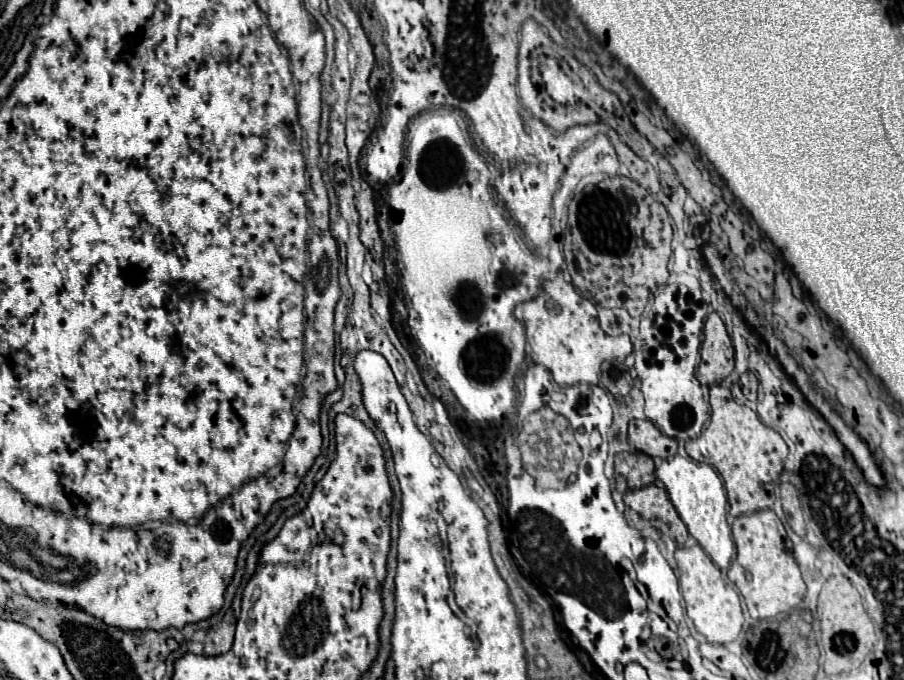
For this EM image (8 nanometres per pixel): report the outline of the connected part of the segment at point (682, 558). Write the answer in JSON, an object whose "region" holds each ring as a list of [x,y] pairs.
{"region":[[[697,544],[691,548],[677,548],[675,562],[679,568],[679,590],[685,598],[687,616],[693,620],[695,630],[713,644],[727,644],[735,640],[743,626],[743,610],[739,604],[739,594],[731,586],[731,582],[723,580],[719,568]]]}

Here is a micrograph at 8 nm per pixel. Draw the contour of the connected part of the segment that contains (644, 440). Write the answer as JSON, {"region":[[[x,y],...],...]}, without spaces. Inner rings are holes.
{"region":[[[631,420],[627,442],[633,450],[653,458],[671,458],[677,452],[677,442],[663,436],[649,420]]]}

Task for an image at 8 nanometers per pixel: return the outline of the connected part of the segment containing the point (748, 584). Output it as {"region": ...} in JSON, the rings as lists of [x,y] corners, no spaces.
{"region":[[[759,510],[753,514],[737,516],[731,524],[733,538],[737,544],[737,558],[729,568],[729,580],[737,586],[749,614],[753,618],[771,618],[791,608],[807,610],[806,604],[799,604],[805,596],[805,582],[801,578],[799,566],[787,546],[787,534],[781,520],[773,510]]]}

